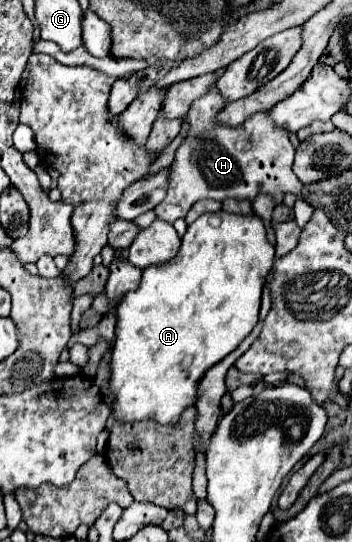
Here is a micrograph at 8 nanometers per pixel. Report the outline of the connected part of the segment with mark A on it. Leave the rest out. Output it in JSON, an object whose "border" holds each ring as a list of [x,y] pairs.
{"border":[[[226,211],[220,213],[204,213],[200,215],[192,225],[188,225],[188,231],[182,237],[182,247],[176,255],[174,261],[162,263],[162,265],[152,265],[146,271],[142,271],[142,281],[140,287],[132,293],[126,293],[126,297],[118,303],[116,307],[116,337],[112,343],[112,357],[110,357],[110,381],[108,381],[108,391],[112,393],[112,417],[118,423],[130,423],[130,421],[144,421],[144,419],[154,419],[160,425],[176,425],[182,411],[188,409],[198,401],[198,389],[204,373],[220,363],[226,355],[230,355],[256,327],[258,323],[258,313],[260,313],[260,295],[262,287],[266,283],[266,275],[274,265],[274,245],[268,243],[266,239],[266,229],[264,223],[258,215],[230,215]]]}

